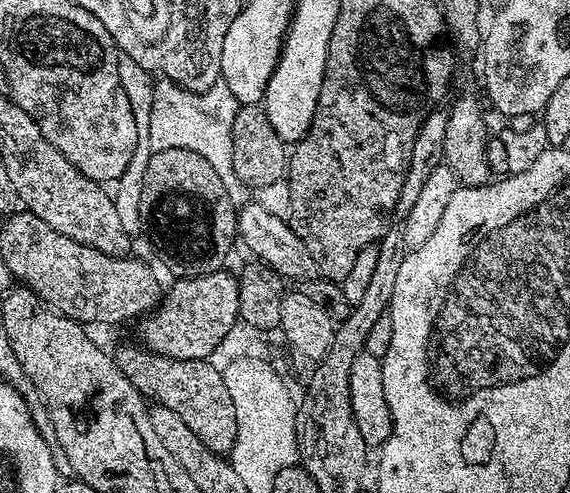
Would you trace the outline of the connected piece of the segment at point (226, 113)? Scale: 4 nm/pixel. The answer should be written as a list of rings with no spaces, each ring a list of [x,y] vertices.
[[[169,80],[159,81],[156,87],[157,94],[152,101],[151,114],[152,150],[188,148],[204,156],[212,168],[216,168],[216,176],[224,180],[226,187],[231,187],[234,177],[238,175],[232,162],[232,128],[240,109],[236,96],[221,80],[203,94],[186,90],[177,82]]]

